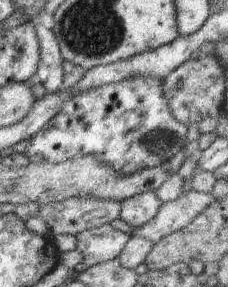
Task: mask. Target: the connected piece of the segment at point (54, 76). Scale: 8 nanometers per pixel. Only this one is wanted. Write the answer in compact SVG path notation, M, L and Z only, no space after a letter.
M34 22L40 44L40 59L37 65L36 80L44 83L48 94L58 94L64 89L63 57L58 40L52 30Z

